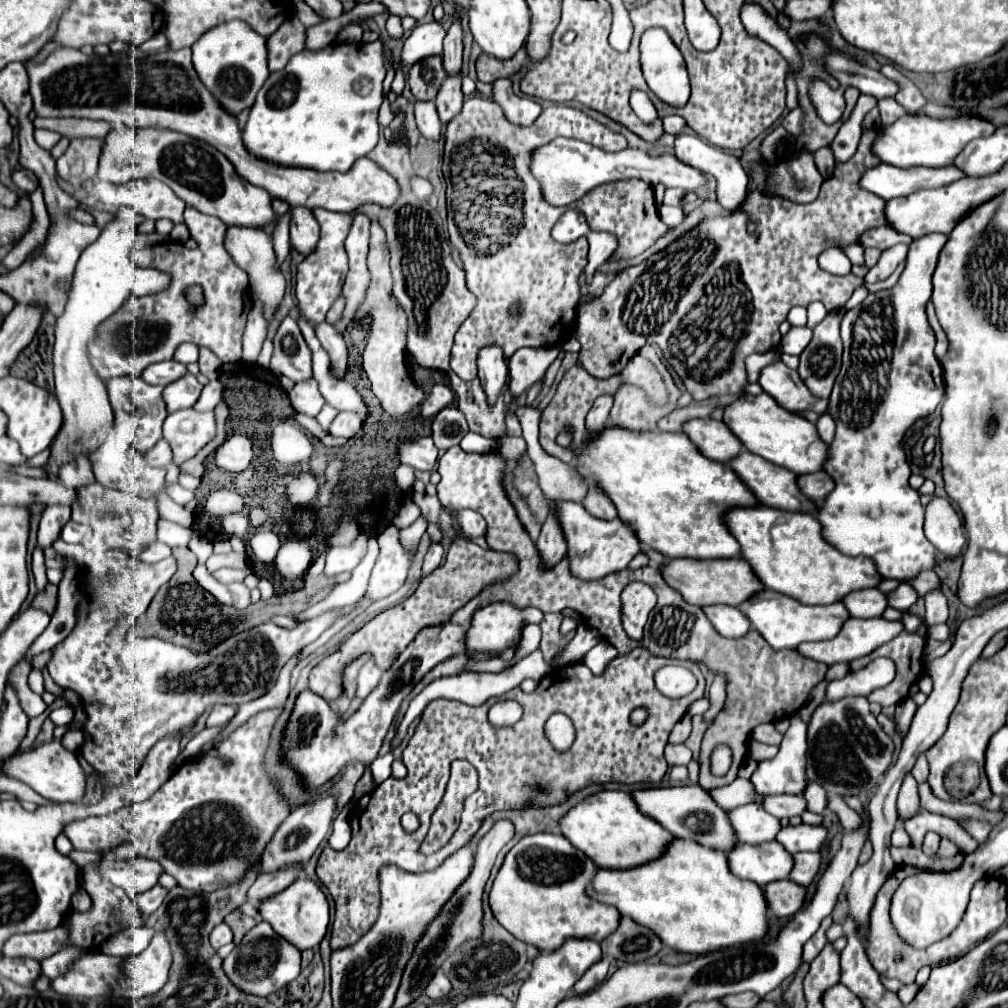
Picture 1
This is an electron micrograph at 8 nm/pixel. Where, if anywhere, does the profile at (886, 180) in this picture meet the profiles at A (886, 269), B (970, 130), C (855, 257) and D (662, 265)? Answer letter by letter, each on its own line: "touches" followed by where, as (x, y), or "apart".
A: apart
B: touches (916, 165)
C: apart
D: touches (864, 190)

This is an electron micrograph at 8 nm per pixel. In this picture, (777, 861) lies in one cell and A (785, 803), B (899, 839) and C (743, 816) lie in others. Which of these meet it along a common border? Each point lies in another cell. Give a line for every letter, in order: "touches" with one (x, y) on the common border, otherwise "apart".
A: apart
B: apart
C: touches (756, 844)

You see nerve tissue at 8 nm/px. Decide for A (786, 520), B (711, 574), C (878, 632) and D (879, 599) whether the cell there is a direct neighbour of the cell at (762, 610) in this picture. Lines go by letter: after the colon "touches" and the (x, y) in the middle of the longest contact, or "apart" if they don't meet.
A: touches (799, 599)
B: touches (751, 597)
C: touches (825, 639)
D: touches (847, 608)

